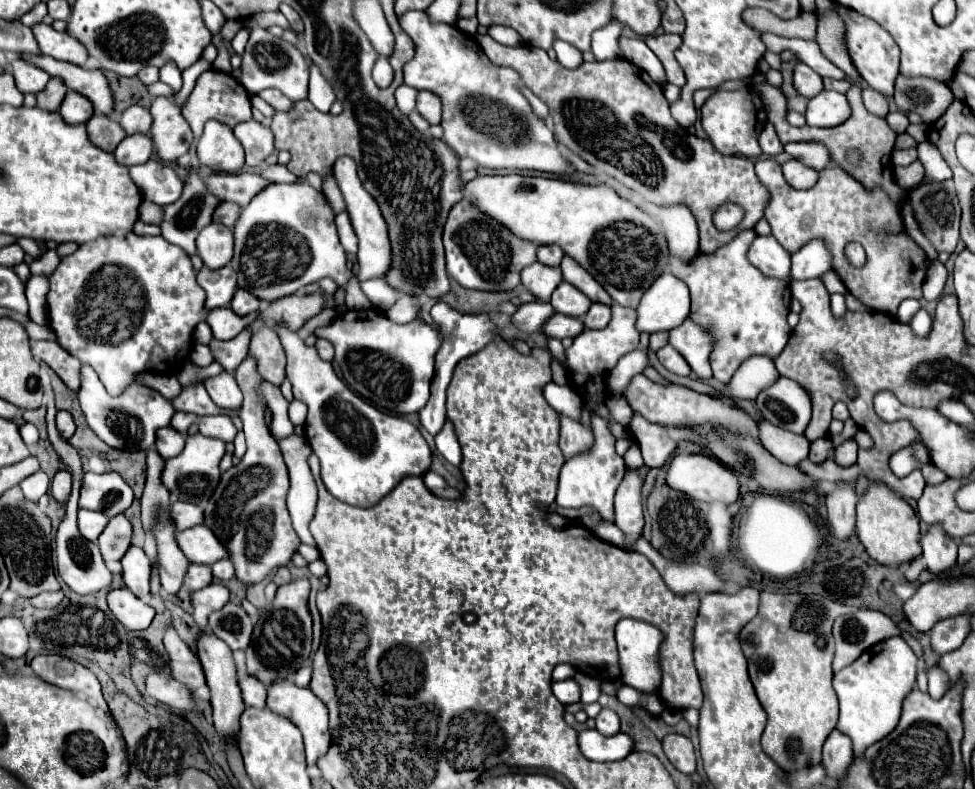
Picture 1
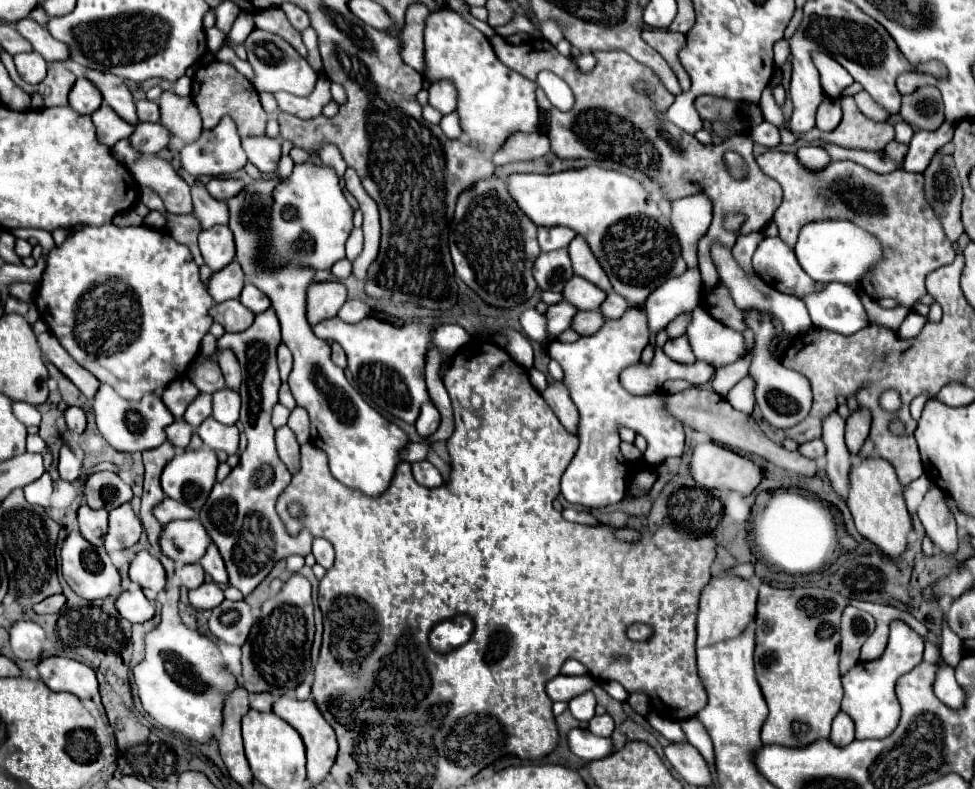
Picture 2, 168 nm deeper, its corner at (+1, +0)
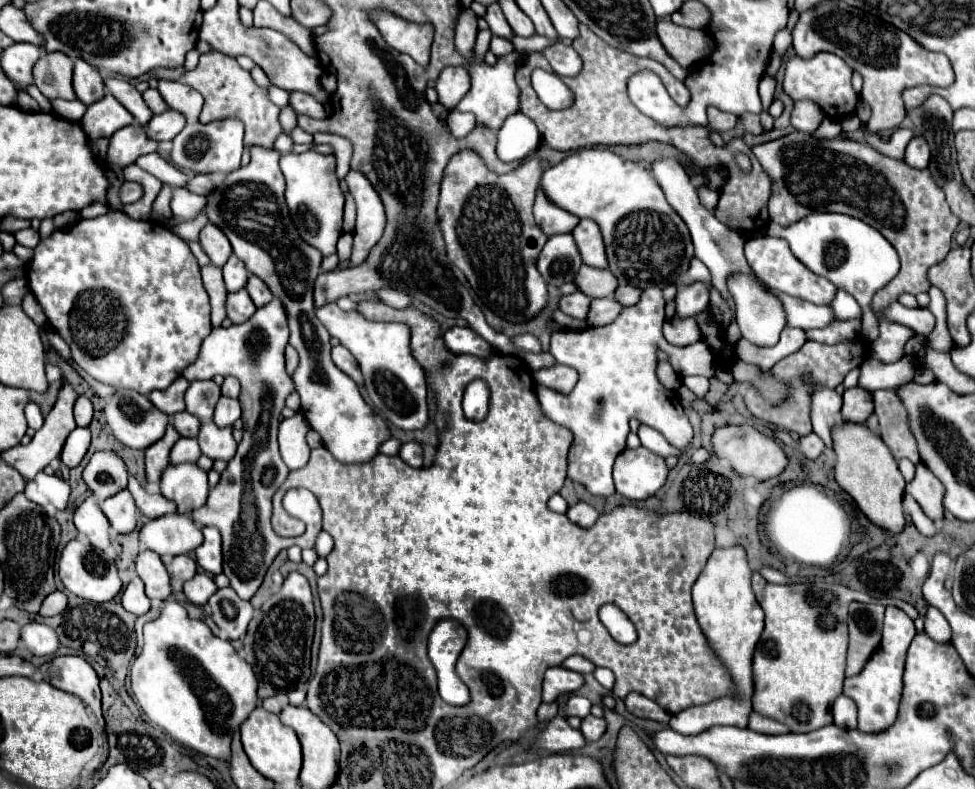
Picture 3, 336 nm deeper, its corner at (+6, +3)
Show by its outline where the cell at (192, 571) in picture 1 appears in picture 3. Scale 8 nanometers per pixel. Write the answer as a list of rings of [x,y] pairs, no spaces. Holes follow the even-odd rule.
[[[177,555],[169,563],[169,573],[183,577],[185,581],[191,579],[191,575],[195,575],[195,571],[197,571],[197,563],[189,555]]]

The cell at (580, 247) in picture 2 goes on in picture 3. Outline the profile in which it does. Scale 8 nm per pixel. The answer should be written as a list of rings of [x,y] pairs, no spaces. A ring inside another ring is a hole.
[[[581,219],[579,225],[573,231],[577,247],[583,255],[583,263],[591,267],[605,269],[607,267],[607,255],[605,255],[605,245],[603,245],[603,235],[599,225],[593,219]]]

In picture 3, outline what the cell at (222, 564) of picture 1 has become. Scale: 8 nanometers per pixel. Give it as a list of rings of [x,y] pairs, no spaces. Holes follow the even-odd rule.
[[[203,527],[205,541],[195,549],[195,561],[211,575],[221,573],[221,533],[215,527]]]

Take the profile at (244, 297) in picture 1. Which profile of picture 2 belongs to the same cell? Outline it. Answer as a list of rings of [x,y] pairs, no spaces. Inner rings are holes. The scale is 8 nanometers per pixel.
[[[252,284],[244,286],[244,290],[240,294],[240,302],[244,302],[244,306],[248,310],[252,310],[254,314],[260,314],[260,312],[264,312],[270,306],[268,298],[256,286],[252,286]]]

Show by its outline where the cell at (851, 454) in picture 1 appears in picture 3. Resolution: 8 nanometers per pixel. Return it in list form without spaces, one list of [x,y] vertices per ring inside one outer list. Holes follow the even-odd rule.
[[[863,387],[845,389],[843,393],[843,409],[841,415],[845,421],[865,423],[865,419],[873,413],[873,395]]]

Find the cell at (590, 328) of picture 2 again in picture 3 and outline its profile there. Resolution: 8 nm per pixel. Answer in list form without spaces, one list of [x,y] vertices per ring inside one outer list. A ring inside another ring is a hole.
[[[603,297],[603,299],[593,299],[591,301],[591,311],[587,315],[589,325],[599,327],[599,325],[609,325],[611,321],[617,319],[617,315],[623,311],[623,305],[615,301],[613,297]]]

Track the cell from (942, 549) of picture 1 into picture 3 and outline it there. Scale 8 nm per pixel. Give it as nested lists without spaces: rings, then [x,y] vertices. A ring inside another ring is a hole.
[[[917,463],[915,467],[917,467],[915,477],[913,481],[907,483],[905,493],[911,493],[933,521],[941,521],[945,517],[943,485],[923,463]]]

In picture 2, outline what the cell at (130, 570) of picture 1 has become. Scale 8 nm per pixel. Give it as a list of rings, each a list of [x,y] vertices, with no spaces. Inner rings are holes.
[[[140,550],[136,558],[130,564],[130,580],[140,584],[144,596],[150,602],[156,602],[154,598],[158,592],[164,588],[166,578],[164,578],[164,568],[158,558],[154,558],[148,550]]]

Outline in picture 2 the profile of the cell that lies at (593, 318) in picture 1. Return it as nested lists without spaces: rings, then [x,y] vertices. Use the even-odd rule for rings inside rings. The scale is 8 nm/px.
[[[610,292],[608,298],[602,302],[600,306],[600,314],[606,318],[606,320],[616,320],[620,318],[626,310],[628,310],[628,302],[624,302],[624,298],[620,298],[616,292]]]

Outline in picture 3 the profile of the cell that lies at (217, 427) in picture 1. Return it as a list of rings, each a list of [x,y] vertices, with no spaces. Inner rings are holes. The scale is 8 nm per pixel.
[[[203,423],[197,439],[199,439],[201,453],[211,457],[213,461],[217,461],[217,459],[231,461],[237,451],[237,443],[235,443],[229,427],[219,429],[219,427],[215,427],[215,423]]]

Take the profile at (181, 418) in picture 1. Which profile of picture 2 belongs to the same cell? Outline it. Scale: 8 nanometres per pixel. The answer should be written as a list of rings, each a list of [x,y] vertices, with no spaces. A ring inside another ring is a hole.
[[[200,394],[184,412],[182,420],[188,422],[192,428],[198,428],[208,416],[212,414],[212,396],[210,394]]]

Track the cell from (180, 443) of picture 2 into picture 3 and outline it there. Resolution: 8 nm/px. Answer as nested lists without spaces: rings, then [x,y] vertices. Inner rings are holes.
[[[181,411],[173,417],[173,423],[175,423],[175,429],[181,433],[181,437],[197,437],[199,435],[199,427],[201,427],[201,421],[187,413],[187,411]]]

